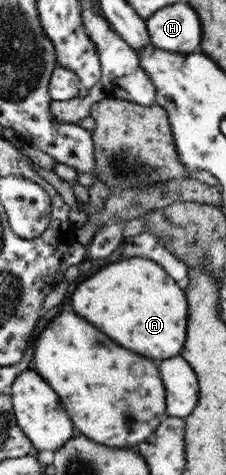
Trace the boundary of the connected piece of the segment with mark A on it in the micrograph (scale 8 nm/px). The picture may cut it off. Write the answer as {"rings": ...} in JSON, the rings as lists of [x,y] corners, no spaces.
{"rings":[[[133,257],[110,262],[78,285],[72,307],[86,321],[118,345],[157,362],[180,356],[187,336],[188,304],[185,291],[151,259]]]}

